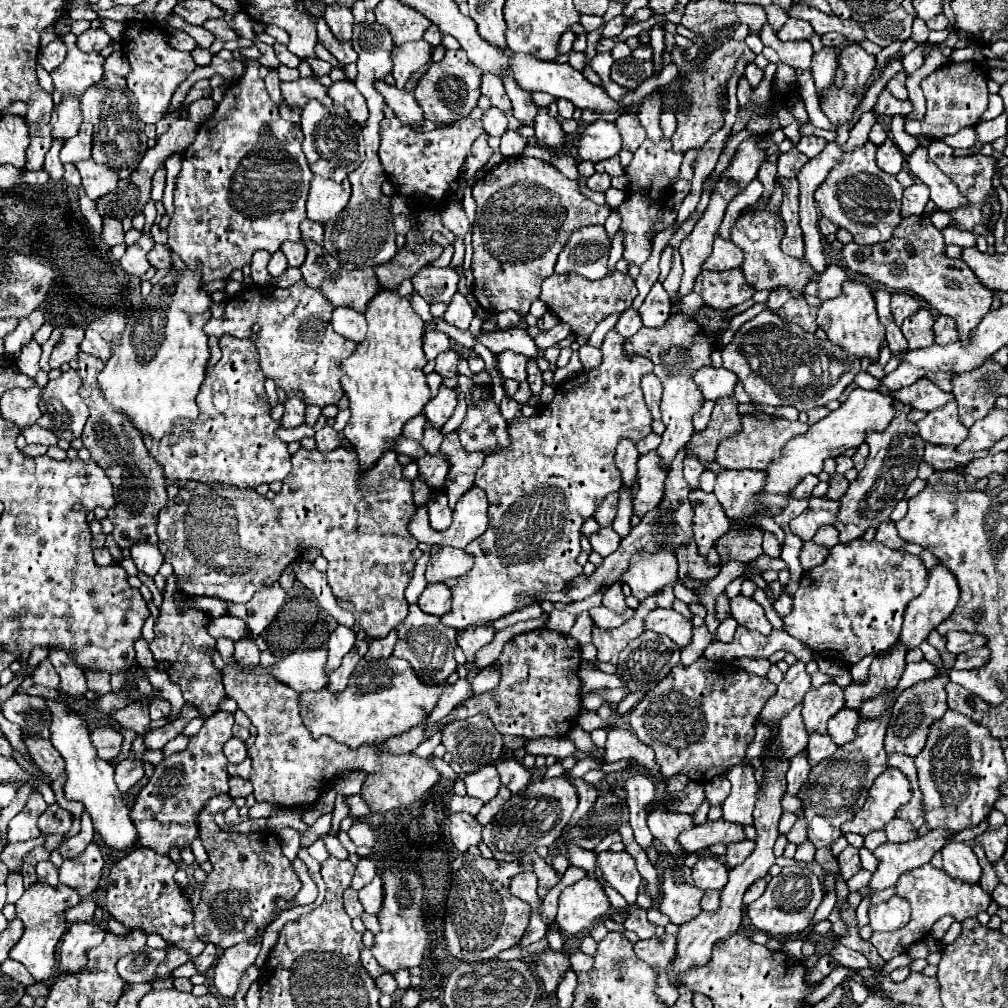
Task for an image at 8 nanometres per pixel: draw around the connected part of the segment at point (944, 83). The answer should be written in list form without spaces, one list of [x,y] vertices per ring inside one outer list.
[[[961,62],[961,64],[943,64],[935,72],[931,72],[921,82],[923,94],[927,98],[927,112],[923,120],[909,120],[907,134],[923,134],[931,140],[939,140],[947,134],[955,134],[965,126],[975,126],[981,114],[987,110],[987,78],[977,62]]]

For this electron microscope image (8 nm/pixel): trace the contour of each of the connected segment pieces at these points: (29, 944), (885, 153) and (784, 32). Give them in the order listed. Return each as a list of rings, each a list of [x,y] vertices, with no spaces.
[[[35,882],[31,884],[31,888],[25,890],[25,894],[17,900],[17,918],[21,918],[25,932],[21,936],[21,940],[13,946],[13,950],[9,952],[9,958],[19,960],[37,982],[47,982],[53,974],[55,968],[55,948],[57,942],[61,940],[61,936],[67,930],[67,922],[63,918],[63,910],[75,906],[79,902],[79,894],[77,890],[69,888],[69,886],[49,886],[45,882]]]
[[[887,138],[877,150],[877,166],[889,174],[899,174],[903,170],[903,154],[891,138]]]
[[[789,18],[787,24],[779,30],[779,38],[781,40],[807,40],[815,34],[813,26],[807,22],[807,20],[801,20],[801,18]]]

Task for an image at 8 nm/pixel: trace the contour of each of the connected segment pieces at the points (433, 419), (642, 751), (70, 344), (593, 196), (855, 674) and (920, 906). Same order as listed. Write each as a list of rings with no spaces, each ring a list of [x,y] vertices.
[[[441,384],[439,394],[433,400],[429,400],[429,404],[425,404],[423,414],[425,414],[429,424],[433,424],[435,428],[441,428],[451,418],[455,406],[457,406],[455,390],[451,390],[451,388]]]
[[[609,728],[607,730],[607,746],[605,746],[605,762],[619,762],[619,760],[635,760],[641,768],[645,768],[647,776],[657,780],[661,770],[657,768],[657,760],[653,760],[653,750],[637,740],[633,732],[623,728]]]
[[[77,326],[65,328],[63,334],[61,334],[61,340],[53,348],[49,366],[51,368],[59,368],[63,362],[77,360],[77,352],[79,352],[79,344],[81,344],[83,336],[85,336],[85,330],[83,328],[77,328]]]
[[[583,177],[578,178],[577,181],[581,186],[581,191],[583,192],[583,194],[585,194],[585,196],[587,196],[587,198],[589,198],[593,202],[601,202],[602,204],[608,205],[606,203],[605,193],[593,192],[592,190],[589,190],[589,188],[587,188],[586,186],[586,179]]]
[[[885,650],[885,652],[879,652],[879,654],[872,654],[866,656],[866,658],[863,658],[858,663],[854,664],[857,666],[852,666],[850,669],[852,680],[854,682],[865,682],[868,676],[869,665],[871,665],[872,661],[875,658],[881,658],[881,656],[887,656],[887,654],[889,654],[889,650]]]
[[[931,864],[915,868],[913,872],[905,872],[905,876],[897,880],[895,888],[897,888],[897,896],[903,896],[911,904],[911,920],[907,926],[903,926],[897,932],[873,932],[871,944],[879,950],[879,954],[885,960],[891,960],[893,956],[907,952],[913,942],[923,940],[929,934],[935,920],[939,920],[941,916],[949,914],[957,922],[963,922],[965,918],[975,918],[980,912],[987,911],[992,901],[991,895],[985,892],[980,885],[955,880],[947,876],[943,870],[933,868]]]

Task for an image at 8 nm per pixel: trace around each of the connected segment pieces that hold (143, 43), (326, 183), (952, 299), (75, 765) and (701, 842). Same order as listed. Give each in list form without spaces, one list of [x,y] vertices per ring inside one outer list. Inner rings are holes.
[[[131,22],[125,30],[125,52],[129,58],[131,72],[127,74],[127,86],[137,98],[137,114],[147,124],[157,124],[167,112],[171,104],[171,96],[177,86],[195,70],[195,60],[189,52],[175,50],[167,42],[165,30],[157,28],[149,22]]]
[[[313,176],[311,190],[307,196],[307,218],[313,222],[329,222],[339,216],[351,198],[351,184],[343,180],[341,184]]]
[[[909,216],[903,218],[895,228],[891,240],[875,246],[861,246],[849,242],[843,246],[843,260],[849,270],[869,276],[875,282],[889,286],[891,290],[909,290],[929,302],[937,312],[947,312],[955,318],[959,340],[969,340],[969,332],[977,328],[985,312],[991,310],[993,294],[985,288],[971,272],[971,268],[963,260],[953,260],[945,256],[945,242],[941,232],[931,224],[929,216]],[[947,280],[959,282],[959,288],[949,290],[945,286]]]
[[[47,700],[49,710],[53,714],[53,724],[51,724],[51,744],[57,748],[57,752],[65,758],[67,762],[67,782],[63,786],[65,798],[67,800],[77,800],[85,806],[85,810],[91,814],[95,830],[101,834],[105,844],[117,852],[129,852],[137,844],[137,830],[133,828],[133,822],[129,818],[129,808],[113,780],[115,768],[101,760],[89,740],[89,730],[85,728],[83,720],[71,712],[63,702],[53,702]]]
[[[717,820],[717,822],[705,822],[699,826],[693,826],[677,838],[679,844],[685,848],[685,852],[701,852],[709,848],[711,844],[733,844],[745,840],[743,824],[733,824],[727,820]]]

